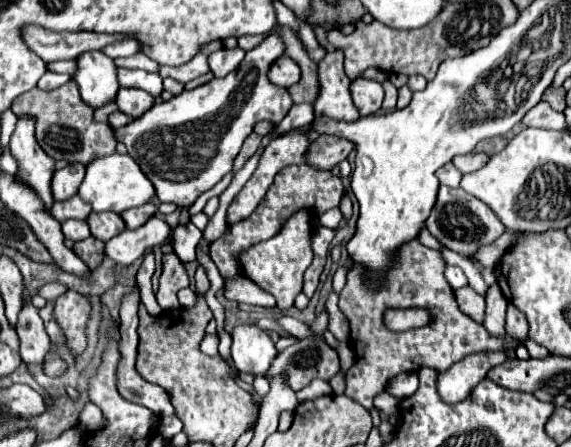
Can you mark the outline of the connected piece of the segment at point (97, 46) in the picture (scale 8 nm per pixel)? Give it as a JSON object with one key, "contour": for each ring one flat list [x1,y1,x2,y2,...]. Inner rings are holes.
{"contour":[[23,26,21,38,41,60,73,60,81,52,101,50,103,46,121,40,109,38,109,34,85,34,85,32,51,32,41,26]]}

